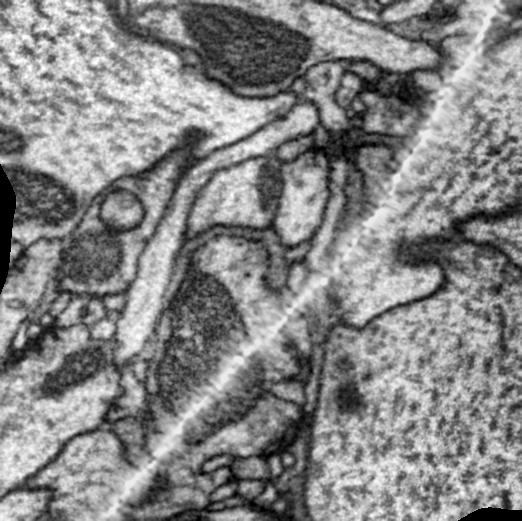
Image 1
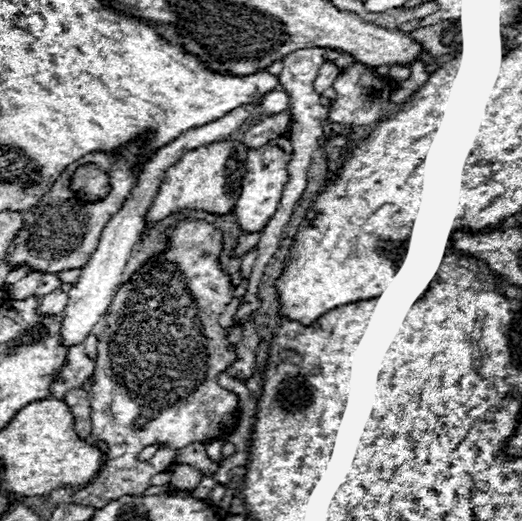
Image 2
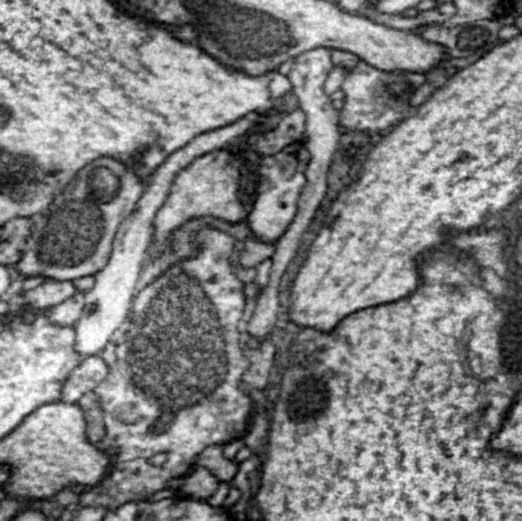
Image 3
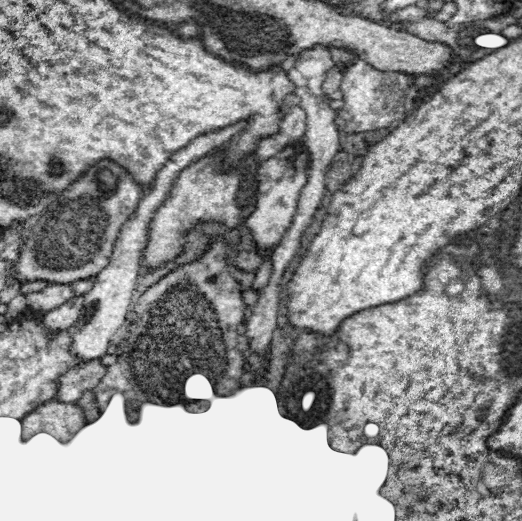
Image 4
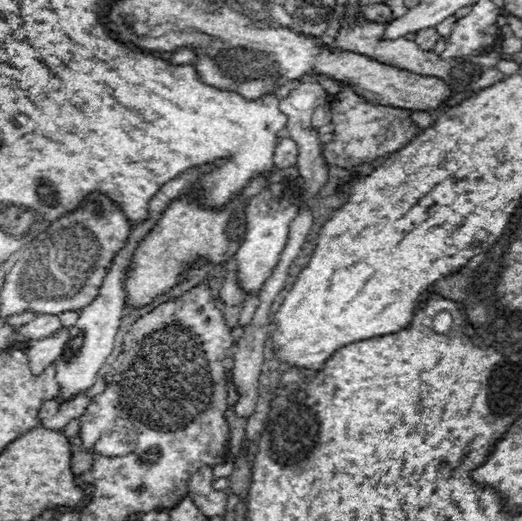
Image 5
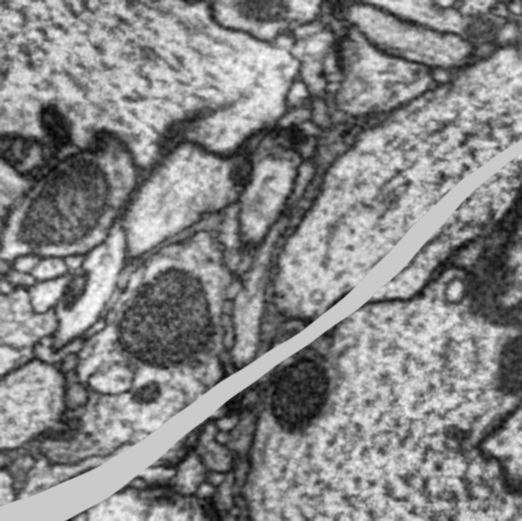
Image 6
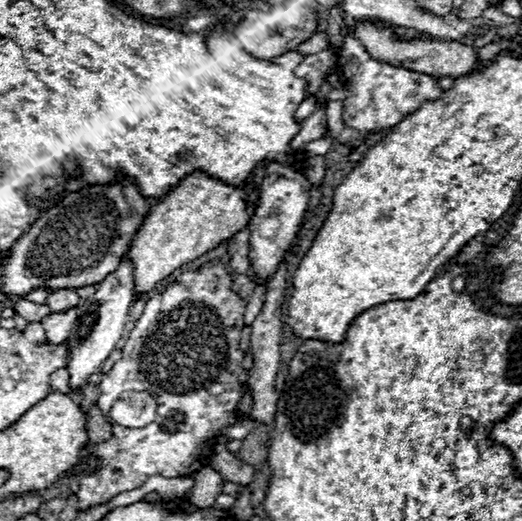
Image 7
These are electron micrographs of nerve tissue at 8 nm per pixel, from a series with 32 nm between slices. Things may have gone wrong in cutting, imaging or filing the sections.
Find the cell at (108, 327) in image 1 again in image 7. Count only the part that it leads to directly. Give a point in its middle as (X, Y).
(57, 327)

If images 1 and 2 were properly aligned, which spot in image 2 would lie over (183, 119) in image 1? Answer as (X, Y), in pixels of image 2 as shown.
(154, 96)

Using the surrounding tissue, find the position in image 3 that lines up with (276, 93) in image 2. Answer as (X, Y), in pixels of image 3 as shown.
(287, 96)

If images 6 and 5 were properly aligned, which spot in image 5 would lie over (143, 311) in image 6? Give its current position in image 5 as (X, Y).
(143, 372)

